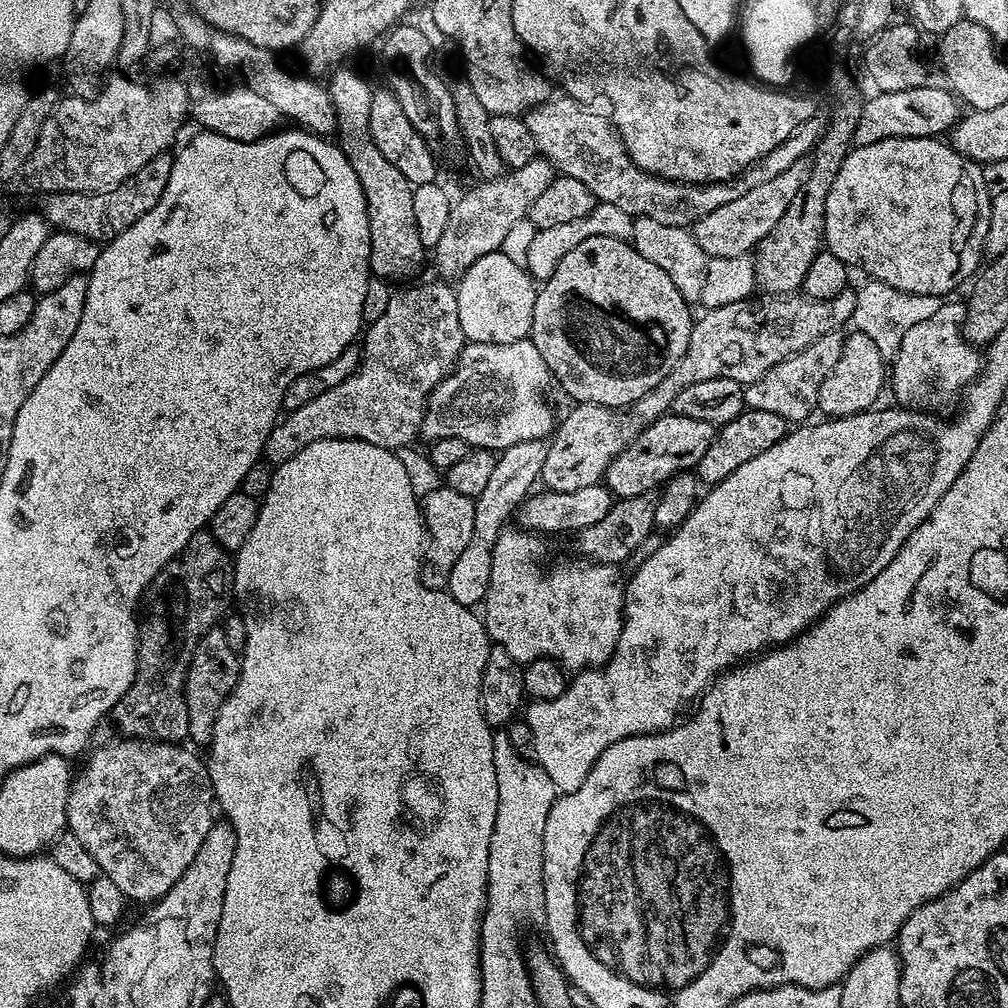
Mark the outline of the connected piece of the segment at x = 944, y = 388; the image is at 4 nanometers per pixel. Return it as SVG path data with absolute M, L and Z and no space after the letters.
M942 302L930 318L906 330L906 338L902 338L902 346L898 346L890 364L890 392L892 388L897 405L913 410L944 408L975 380L982 367L982 356L964 336L965 318L963 303Z

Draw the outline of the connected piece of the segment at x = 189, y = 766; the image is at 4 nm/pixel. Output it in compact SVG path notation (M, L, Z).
M119 738L113 744L108 744L105 748L100 748L88 760L88 765L81 772L77 771L72 777L72 784L68 787L68 822L67 831L71 835L78 838L78 842L82 842L82 846L90 854L94 854L94 860L98 862L101 873L109 876L118 890L122 890L122 894L129 901L132 900L148 900L147 902L155 902L161 896L165 896L170 889L178 882L178 878L182 878L182 874L186 874L186 870L190 866L190 862L194 862L194 858L198 854L198 850L202 846L202 842L206 838L206 834L213 826L214 817L212 817L212 808L214 812L214 793L212 790L212 780L208 776L208 766L203 759L199 760L193 749L180 748L176 742L161 742L158 740L149 740L147 738Z

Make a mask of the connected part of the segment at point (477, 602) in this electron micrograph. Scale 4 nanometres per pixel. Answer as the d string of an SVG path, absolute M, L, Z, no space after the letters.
M547 439L518 442L518 446L503 449L496 456L496 465L490 474L486 490L482 490L482 494L475 497L474 534L470 534L470 543L466 546L466 550L462 550L458 562L454 562L454 570L450 570L450 582L446 590L452 595L454 602L467 608L483 605L484 595L490 586L494 542L498 542L498 534L502 531L502 526L511 521L508 520L511 516L513 519L514 513L537 487L542 462L546 462L548 446Z

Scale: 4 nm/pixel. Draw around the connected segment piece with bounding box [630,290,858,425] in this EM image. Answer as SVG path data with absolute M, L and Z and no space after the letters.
M845 290L834 298L825 300L809 300L803 294L787 296L768 296L756 300L749 298L730 302L726 306L709 308L692 326L690 342L686 346L686 354L674 362L670 374L654 386L654 390L646 390L642 398L630 405L630 412L641 425L653 424L658 418L672 412L674 398L686 386L694 386L694 382L706 382L710 378L730 378L734 382L745 385L762 378L770 366L778 366L782 358L790 358L790 354L798 354L798 350L806 350L814 338L822 338L822 334L830 334L843 329L848 319L858 312L858 296L852 290Z

